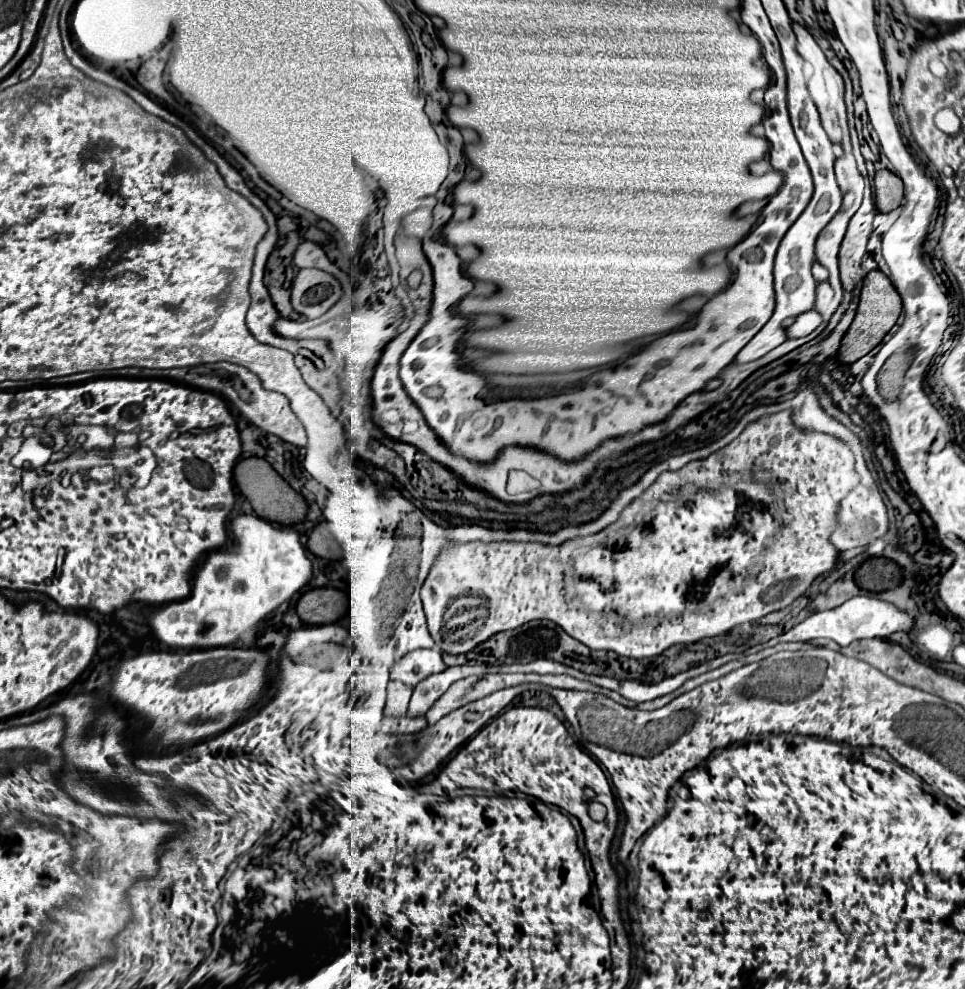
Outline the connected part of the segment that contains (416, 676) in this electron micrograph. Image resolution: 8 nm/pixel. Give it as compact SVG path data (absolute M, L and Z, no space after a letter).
M425 649L425 651L411 651L405 659L397 661L391 669L391 679L401 681L409 687L415 687L423 679L427 679L433 673L445 671L445 663L441 659L441 653L437 649Z

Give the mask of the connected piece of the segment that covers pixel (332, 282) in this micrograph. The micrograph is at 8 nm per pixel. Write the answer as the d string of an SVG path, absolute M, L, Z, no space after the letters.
M301 269L291 285L291 305L307 319L321 317L341 299L341 295L341 283L337 283L333 275L317 269Z

